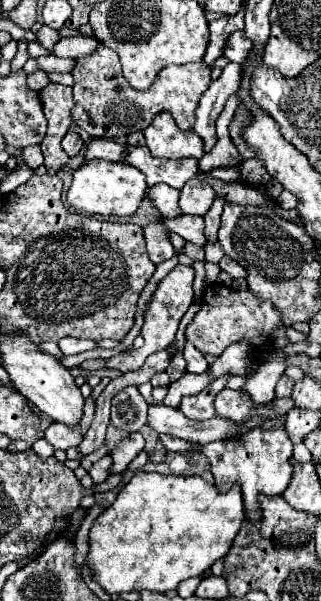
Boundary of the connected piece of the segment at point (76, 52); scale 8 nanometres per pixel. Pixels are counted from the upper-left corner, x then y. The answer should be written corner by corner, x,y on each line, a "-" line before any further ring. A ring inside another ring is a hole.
76,35
76,37
62,37
56,45
54,45
54,55
56,57
70,57
70,59
80,59
86,55
92,55
96,51
100,43
94,37
84,37
84,35

